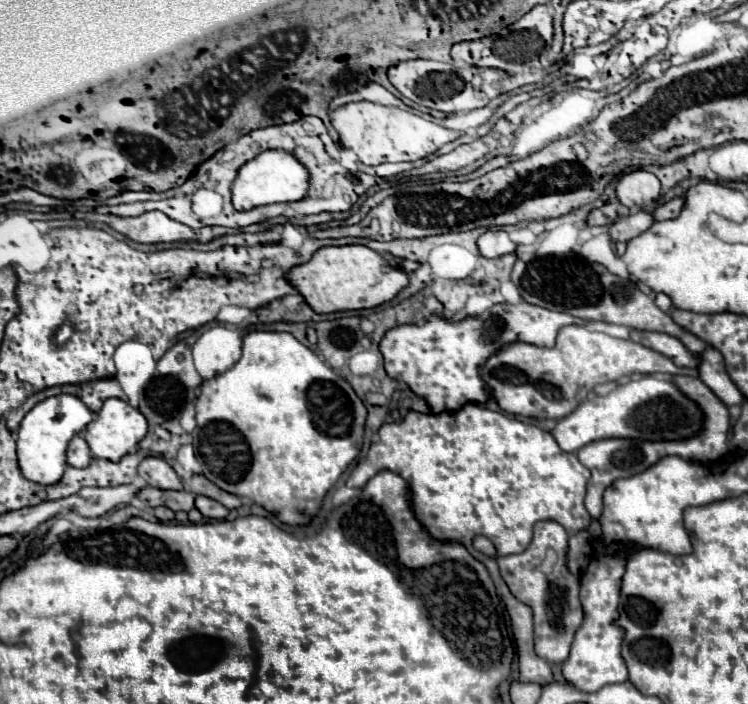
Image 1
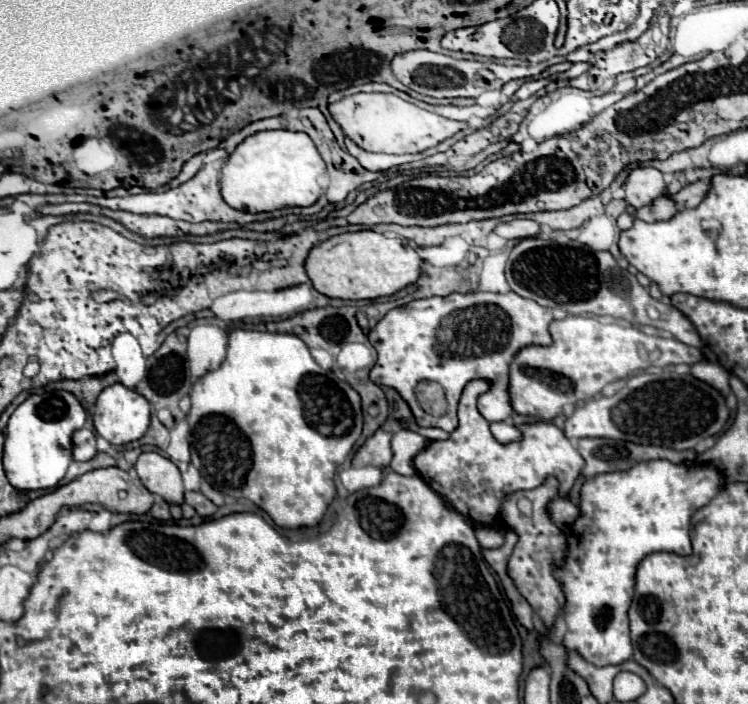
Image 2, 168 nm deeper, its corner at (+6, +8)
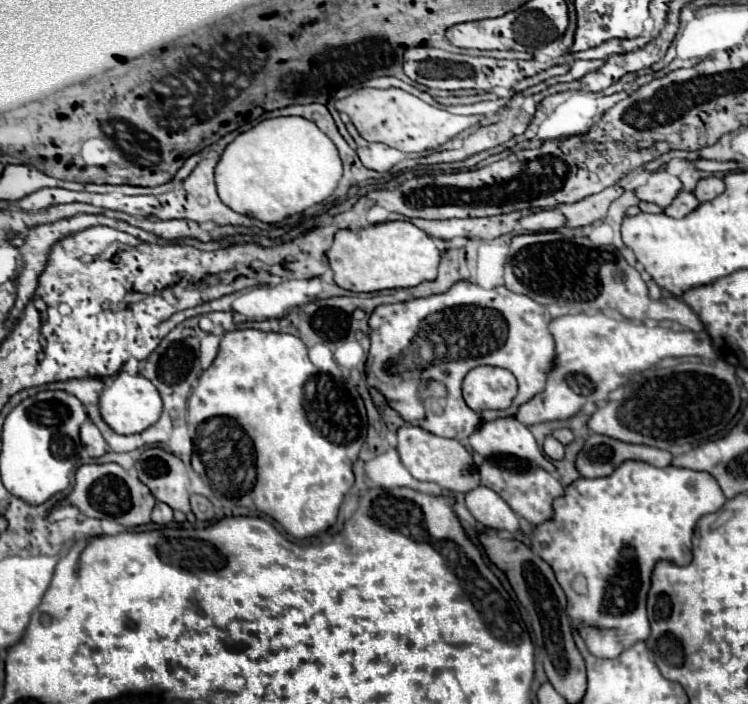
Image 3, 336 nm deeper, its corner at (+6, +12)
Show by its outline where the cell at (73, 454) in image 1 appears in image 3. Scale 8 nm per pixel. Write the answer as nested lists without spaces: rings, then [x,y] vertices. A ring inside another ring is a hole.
[[[85,422],[81,426],[81,444],[91,458],[99,458],[107,452],[107,442],[103,440],[101,432],[97,430],[97,426],[93,422]]]

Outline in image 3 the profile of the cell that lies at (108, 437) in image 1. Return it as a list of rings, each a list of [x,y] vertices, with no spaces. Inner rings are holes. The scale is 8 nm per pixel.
[[[127,372],[117,374],[113,384],[109,388],[105,388],[101,398],[99,398],[101,418],[117,434],[139,434],[139,432],[143,432],[145,428],[149,428],[151,424],[155,424],[159,420],[161,410],[163,410],[163,402],[161,402],[157,388],[147,378],[143,378],[139,374],[137,376],[131,376]]]

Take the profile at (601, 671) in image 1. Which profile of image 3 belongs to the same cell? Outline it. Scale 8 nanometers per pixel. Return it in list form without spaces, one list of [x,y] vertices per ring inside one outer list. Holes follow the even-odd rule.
[[[625,462],[619,468],[615,468],[615,472],[611,476],[605,478],[577,478],[575,482],[571,482],[565,490],[565,496],[557,498],[553,502],[553,518],[547,520],[545,524],[539,524],[533,530],[531,536],[531,548],[535,554],[539,554],[555,572],[557,582],[561,584],[565,596],[567,596],[567,616],[571,618],[571,628],[575,632],[581,632],[589,652],[593,652],[593,656],[601,656],[601,658],[613,658],[619,656],[625,648],[633,646],[635,642],[641,642],[649,636],[649,620],[647,620],[647,612],[645,612],[645,600],[647,600],[647,590],[649,590],[649,582],[651,582],[651,570],[655,566],[657,560],[671,560],[677,566],[685,566],[691,562],[691,536],[693,536],[693,528],[695,522],[709,514],[719,510],[725,504],[725,496],[717,484],[717,480],[713,476],[709,476],[709,472],[693,472],[687,468],[677,468],[677,466],[665,466],[665,468],[657,468],[653,464],[645,464],[645,462]]]

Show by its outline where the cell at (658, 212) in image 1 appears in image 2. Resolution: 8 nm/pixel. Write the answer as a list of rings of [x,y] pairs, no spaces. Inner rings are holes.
[[[693,182],[693,184],[687,184],[681,192],[677,192],[675,196],[671,196],[673,200],[677,200],[677,206],[679,210],[683,208],[695,208],[701,204],[701,200],[707,196],[709,192],[709,182]]]

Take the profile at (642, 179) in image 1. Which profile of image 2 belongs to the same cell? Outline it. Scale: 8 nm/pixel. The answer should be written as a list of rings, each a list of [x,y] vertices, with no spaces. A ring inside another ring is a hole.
[[[635,168],[625,182],[625,200],[635,208],[653,204],[655,198],[667,192],[663,174],[655,168]]]

